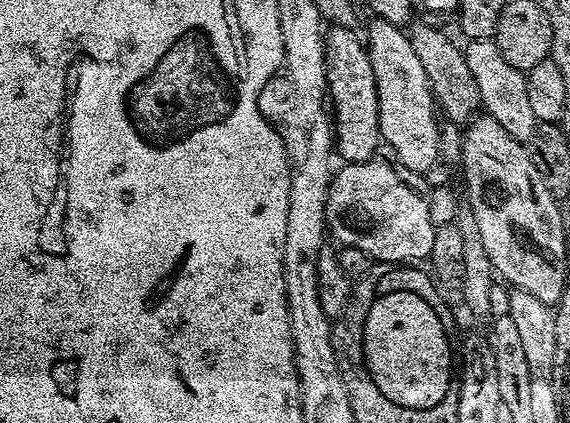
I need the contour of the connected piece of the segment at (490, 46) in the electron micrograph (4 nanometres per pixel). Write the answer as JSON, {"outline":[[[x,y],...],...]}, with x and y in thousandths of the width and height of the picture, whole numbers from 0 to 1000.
{"outline":[[[868,92],[825,95],[812,106],[811,116],[816,147],[835,196],[847,262],[860,279],[867,279],[867,288],[874,288],[874,298],[881,298],[881,307],[888,307],[895,326],[926,336],[940,314],[944,286],[937,279],[937,258],[932,255],[923,225],[921,173],[895,156],[895,147],[881,137]]]}

